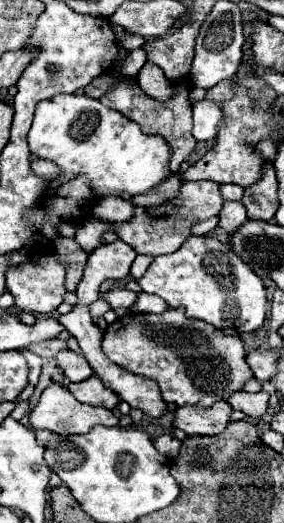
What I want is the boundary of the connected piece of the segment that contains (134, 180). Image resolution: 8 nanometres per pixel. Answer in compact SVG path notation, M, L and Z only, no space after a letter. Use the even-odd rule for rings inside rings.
M77 93L55 95L37 105L29 131L29 147L35 157L51 159L59 163L63 171L63 179L53 179L49 185L51 191L45 193L49 211L45 213L45 209L39 205L27 215L31 227L37 227L39 231L43 227L45 215L49 215L53 227L65 219L79 221L95 203L95 199L107 195L117 197L147 193L171 175L167 167L171 149L163 137L145 135L131 119L105 107L97 99ZM87 133L91 135L87 137Z

